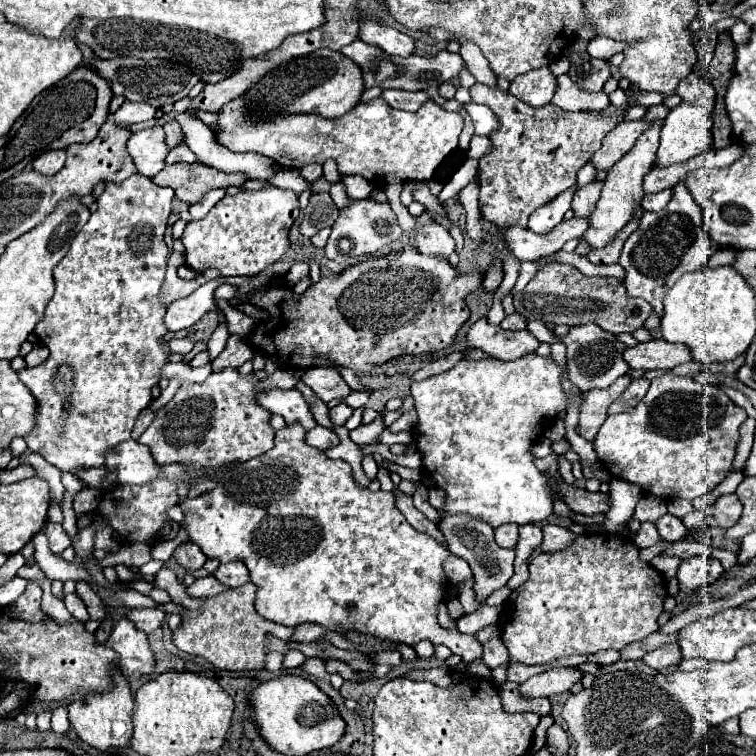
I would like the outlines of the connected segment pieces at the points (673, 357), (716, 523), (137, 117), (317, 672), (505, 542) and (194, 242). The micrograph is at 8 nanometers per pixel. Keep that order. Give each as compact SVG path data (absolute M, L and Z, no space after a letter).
M665 340L639 342L633 348L625 348L623 356L631 370L671 370L673 366L693 360L689 348L685 348L683 344L669 344Z
M723 494L709 506L709 514L705 520L711 528L727 530L739 520L741 510L743 510L743 504L735 494Z
M125 100L123 106L113 114L113 120L119 124L139 124L139 122L147 122L151 118L155 118L155 108L149 104L137 104L137 102L129 102Z
M305 660L303 670L305 670L307 674L317 676L317 678L325 678L325 676L327 676L327 672L325 672L325 662L323 662L323 660Z
M501 524L499 528L495 528L495 542L501 548L515 548L517 538L519 538L519 526L517 524Z
M261 188L261 190L243 190L235 196L225 196L221 202L217 202L211 212L201 220L191 220L183 232L183 244L185 244L185 260L187 266L193 270L207 270L217 268L223 276L251 276L261 272L263 268L275 264L287 250L289 250L289 228L293 220L299 214L299 202L297 194L293 190L281 190L281 188Z

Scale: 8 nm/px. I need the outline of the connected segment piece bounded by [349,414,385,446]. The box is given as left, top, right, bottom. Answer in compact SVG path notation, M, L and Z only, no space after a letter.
M379 414L371 424L361 424L359 428L351 430L351 432L349 432L349 438L351 438L355 444L359 444L359 446L377 444L377 438L379 438L379 434L381 434L383 430L385 430L385 426L383 426L383 418L381 418L381 414Z

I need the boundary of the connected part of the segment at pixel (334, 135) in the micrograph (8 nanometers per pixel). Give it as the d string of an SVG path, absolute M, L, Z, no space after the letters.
M245 96L231 100L217 112L217 130L215 138L219 144L227 146L231 152L257 152L271 158L279 168L301 168L305 164L323 164L327 160L337 162L339 174L359 174L369 180L373 186L383 186L391 182L407 182L407 180L429 180L437 166L449 156L459 142L459 134L463 130L463 118L457 112L445 112L439 104L429 100L417 112L403 112L387 106L383 98L375 98L371 102L359 102L351 112L339 118L323 118L317 114L289 114L289 116L273 116L271 120L257 120L247 108Z

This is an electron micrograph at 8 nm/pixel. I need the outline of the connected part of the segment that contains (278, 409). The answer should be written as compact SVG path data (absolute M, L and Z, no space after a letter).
M271 388L265 392L257 392L257 402L269 410L271 414L279 414L285 418L285 424L299 422L306 431L314 428L317 423L307 408L307 402L299 390L279 390Z

